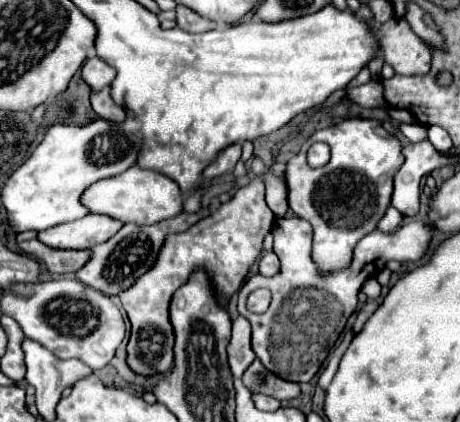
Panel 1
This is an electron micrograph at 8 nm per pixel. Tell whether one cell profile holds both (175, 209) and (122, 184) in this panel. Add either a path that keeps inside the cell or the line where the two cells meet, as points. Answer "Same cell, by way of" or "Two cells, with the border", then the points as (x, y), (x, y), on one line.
Same cell, by way of (143, 190)

